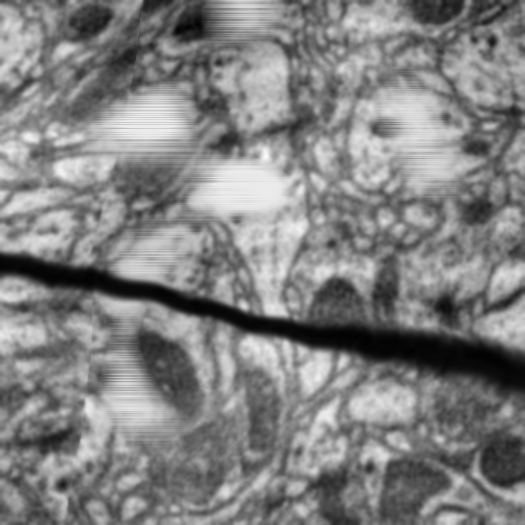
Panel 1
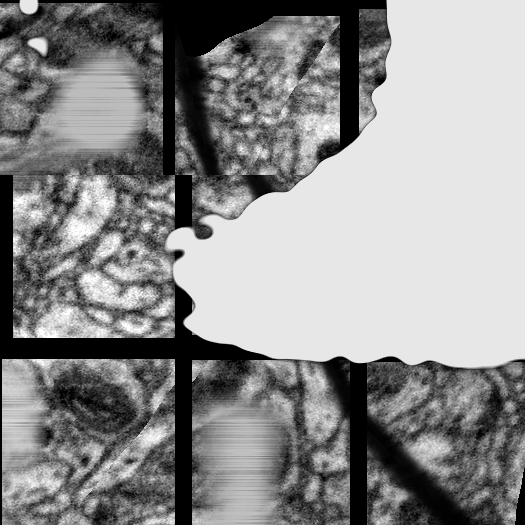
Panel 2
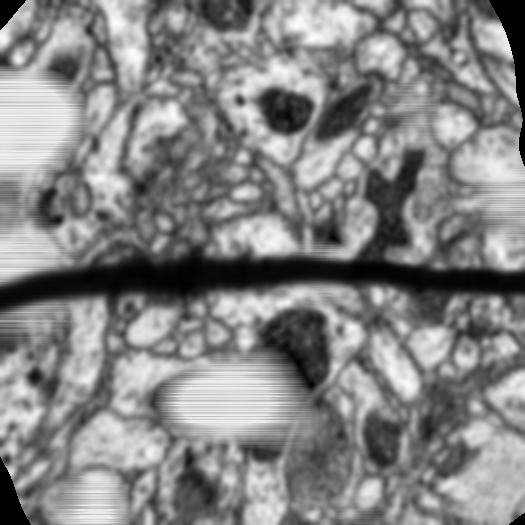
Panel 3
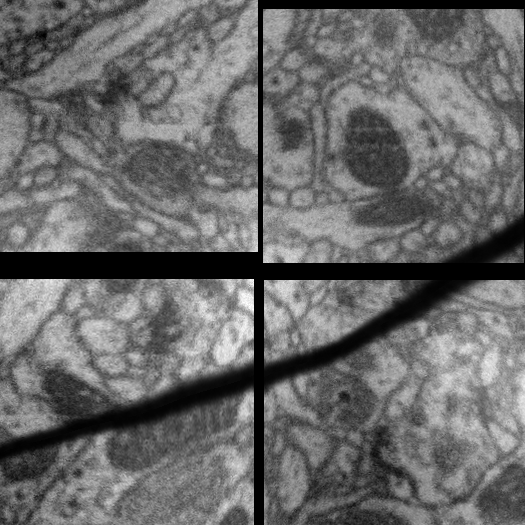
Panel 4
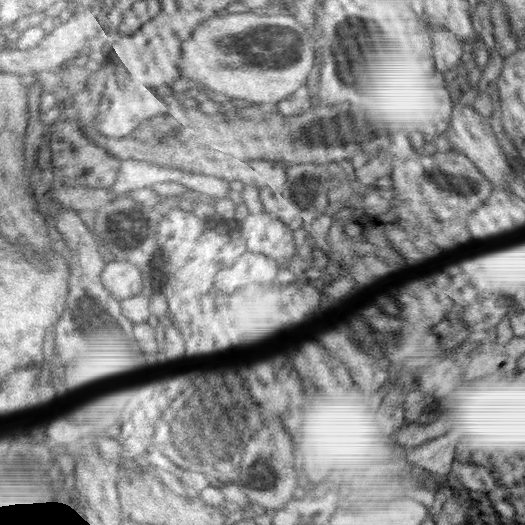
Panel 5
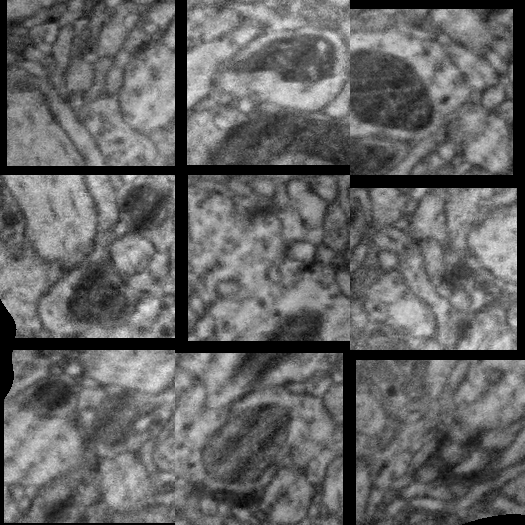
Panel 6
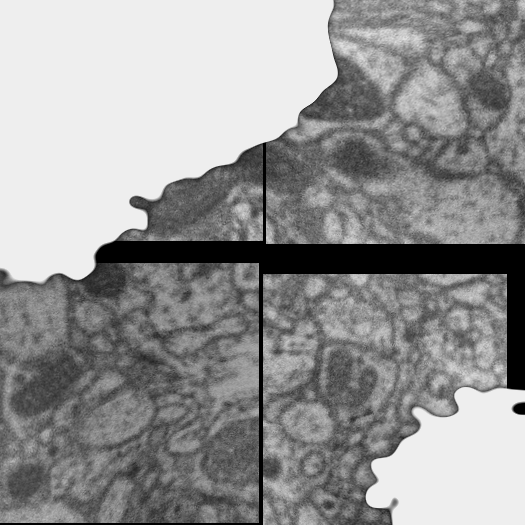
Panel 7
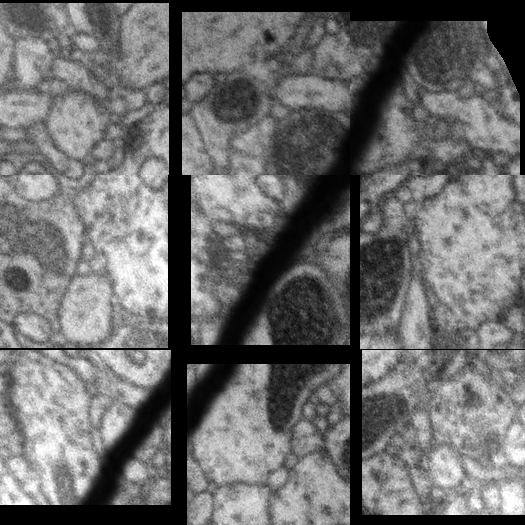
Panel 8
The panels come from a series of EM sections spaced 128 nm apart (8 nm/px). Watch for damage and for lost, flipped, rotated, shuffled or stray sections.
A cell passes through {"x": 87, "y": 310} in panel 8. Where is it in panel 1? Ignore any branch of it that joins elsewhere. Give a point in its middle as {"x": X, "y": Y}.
{"x": 385, "y": 403}

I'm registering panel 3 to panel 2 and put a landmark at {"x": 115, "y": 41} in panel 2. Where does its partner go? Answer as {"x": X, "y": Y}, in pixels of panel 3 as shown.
{"x": 28, "y": 186}

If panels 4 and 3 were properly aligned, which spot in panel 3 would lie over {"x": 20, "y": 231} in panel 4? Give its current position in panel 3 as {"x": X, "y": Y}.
{"x": 42, "y": 337}

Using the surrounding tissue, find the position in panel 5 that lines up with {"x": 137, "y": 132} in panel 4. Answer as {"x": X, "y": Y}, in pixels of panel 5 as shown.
{"x": 140, "y": 97}

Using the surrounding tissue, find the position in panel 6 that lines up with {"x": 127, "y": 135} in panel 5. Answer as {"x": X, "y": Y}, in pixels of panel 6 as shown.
{"x": 158, "y": 123}

